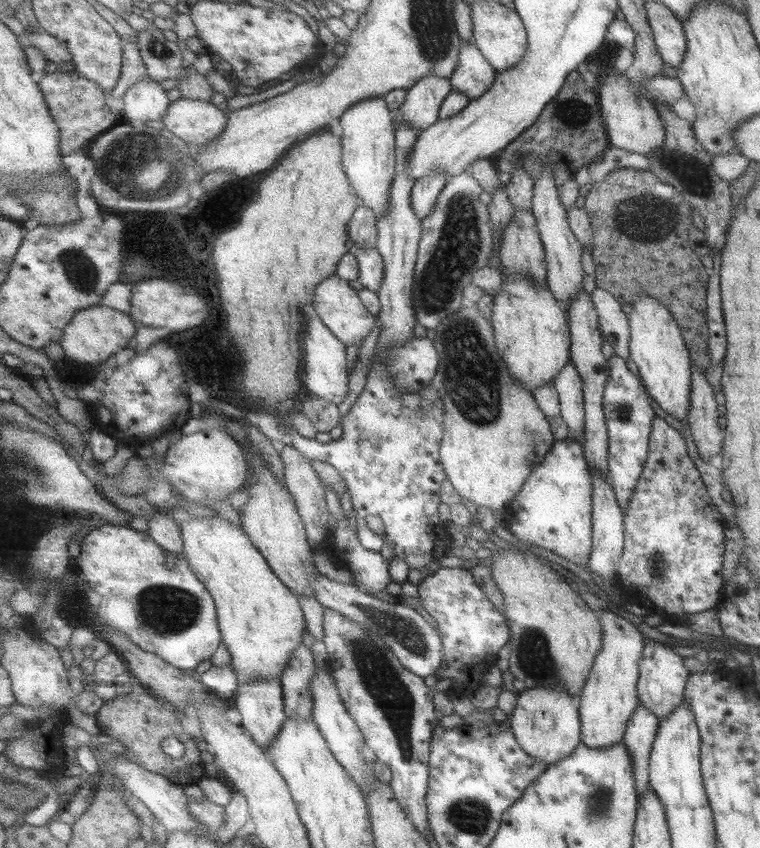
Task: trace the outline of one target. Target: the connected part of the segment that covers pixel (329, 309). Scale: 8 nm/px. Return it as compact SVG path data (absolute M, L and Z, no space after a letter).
M334 274L327 280L324 280L318 286L318 292L315 295L315 302L311 307L312 310L326 322L327 328L339 337L345 346L353 346L358 342L365 340L365 336L369 336L375 328L375 320L378 318L367 308L366 303L362 301L357 290L351 288L348 280Z

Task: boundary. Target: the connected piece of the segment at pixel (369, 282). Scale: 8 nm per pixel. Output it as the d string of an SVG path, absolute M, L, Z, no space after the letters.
M353 247L351 252L360 262L359 281L362 286L373 292L379 292L386 278L386 262L379 249Z

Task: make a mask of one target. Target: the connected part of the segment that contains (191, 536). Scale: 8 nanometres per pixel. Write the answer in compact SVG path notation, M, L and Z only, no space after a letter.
M214 513L209 517L191 516L188 522L181 524L181 530L185 541L185 558L210 590L218 606L223 642L233 657L230 666L239 675L239 684L243 686L257 679L281 679L298 646L303 644L305 630L308 630L306 612L300 598L275 574L262 551L254 545L242 526L233 526Z

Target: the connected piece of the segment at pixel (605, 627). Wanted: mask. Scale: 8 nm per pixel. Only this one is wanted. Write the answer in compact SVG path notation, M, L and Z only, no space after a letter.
M609 607L597 614L602 630L602 643L576 702L580 742L587 749L607 748L614 743L622 742L627 720L638 704L638 662L645 638L628 620L620 617L615 608Z

